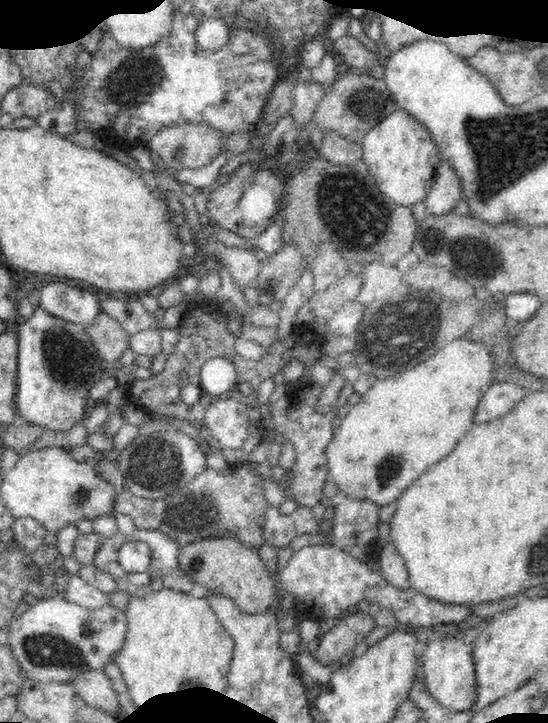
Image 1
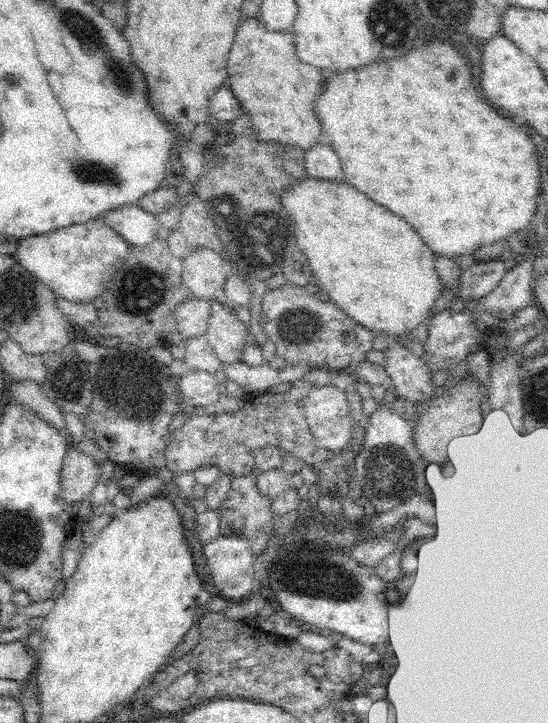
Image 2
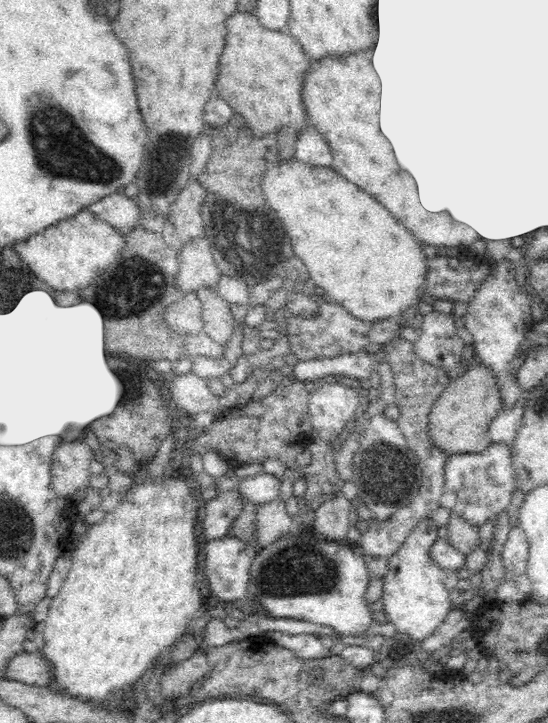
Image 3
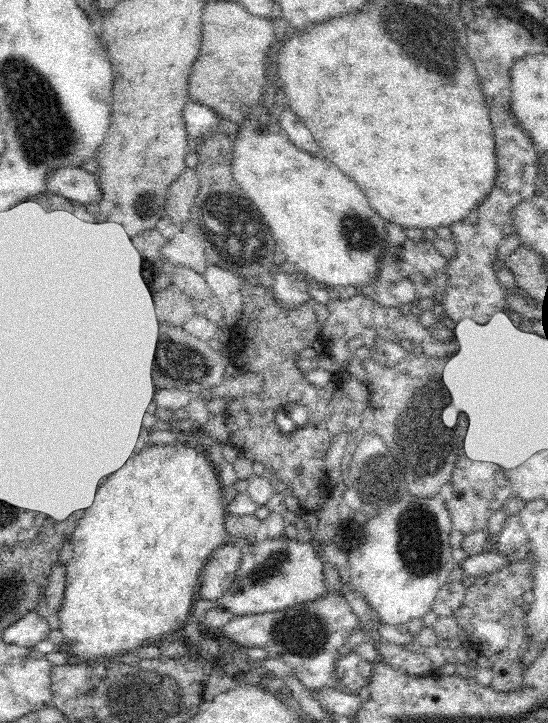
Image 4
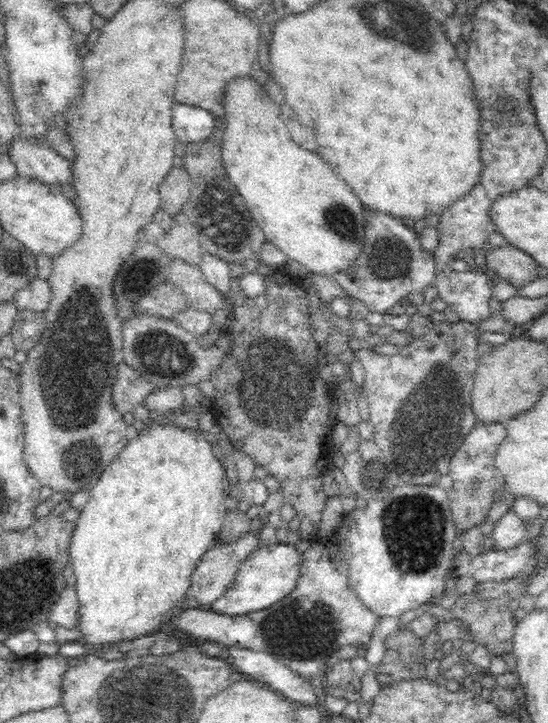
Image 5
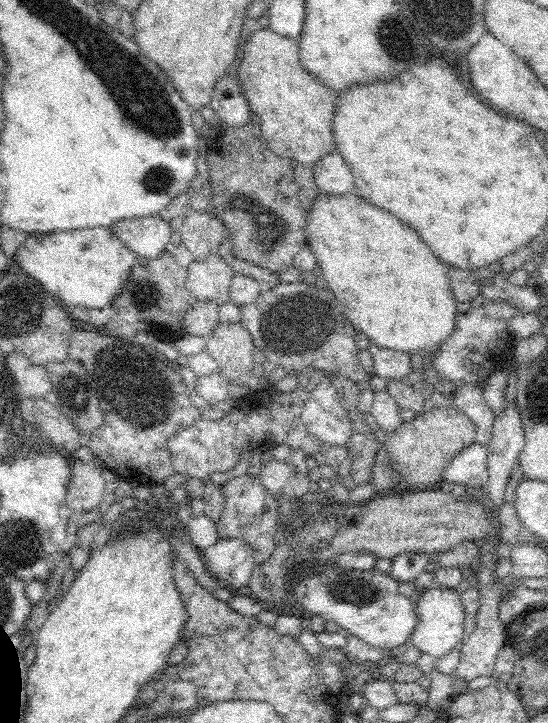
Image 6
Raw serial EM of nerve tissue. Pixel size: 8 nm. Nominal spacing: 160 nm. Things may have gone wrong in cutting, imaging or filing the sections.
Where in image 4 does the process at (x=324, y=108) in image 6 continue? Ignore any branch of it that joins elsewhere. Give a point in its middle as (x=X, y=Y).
(x=230, y=74)

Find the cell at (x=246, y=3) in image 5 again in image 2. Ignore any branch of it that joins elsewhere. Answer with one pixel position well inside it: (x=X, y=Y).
(x=278, y=12)

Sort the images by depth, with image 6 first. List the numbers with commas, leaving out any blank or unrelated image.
6, 2, 3, 1, 4, 5

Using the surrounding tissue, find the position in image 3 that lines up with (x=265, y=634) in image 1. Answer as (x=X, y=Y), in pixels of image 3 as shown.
(x=547, y=359)

